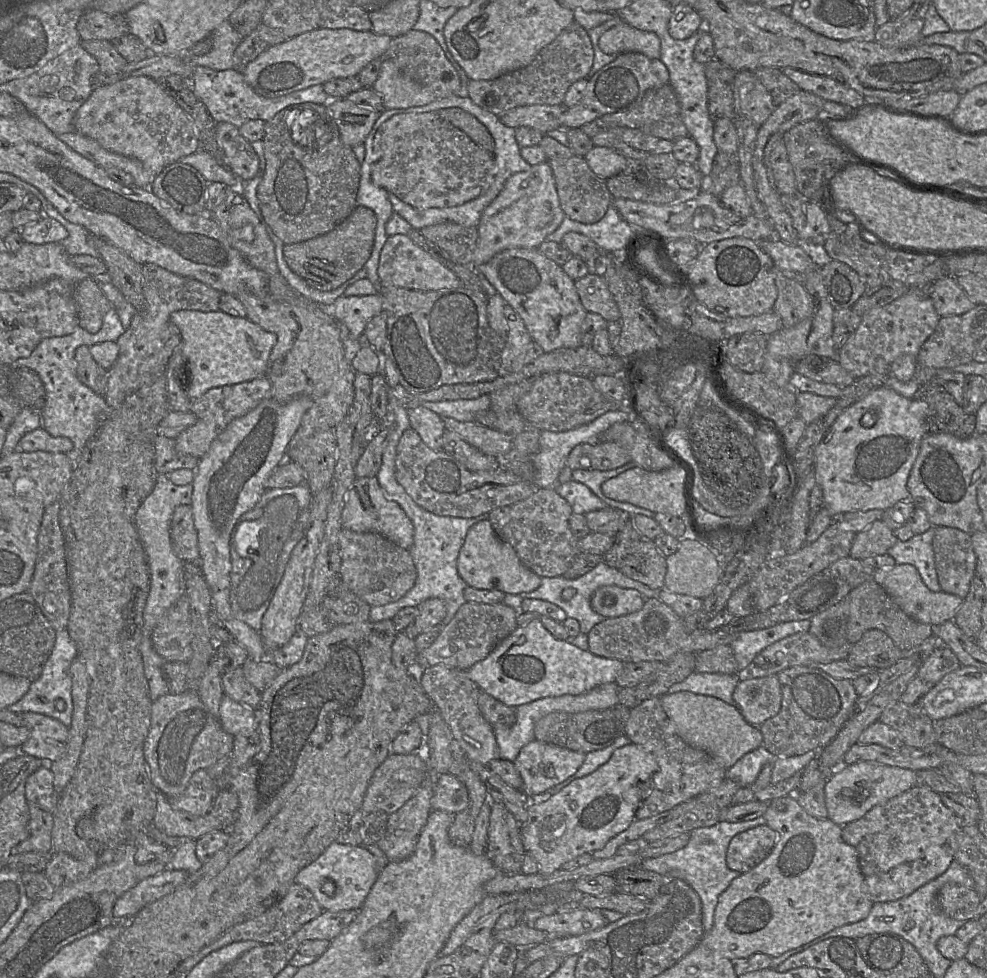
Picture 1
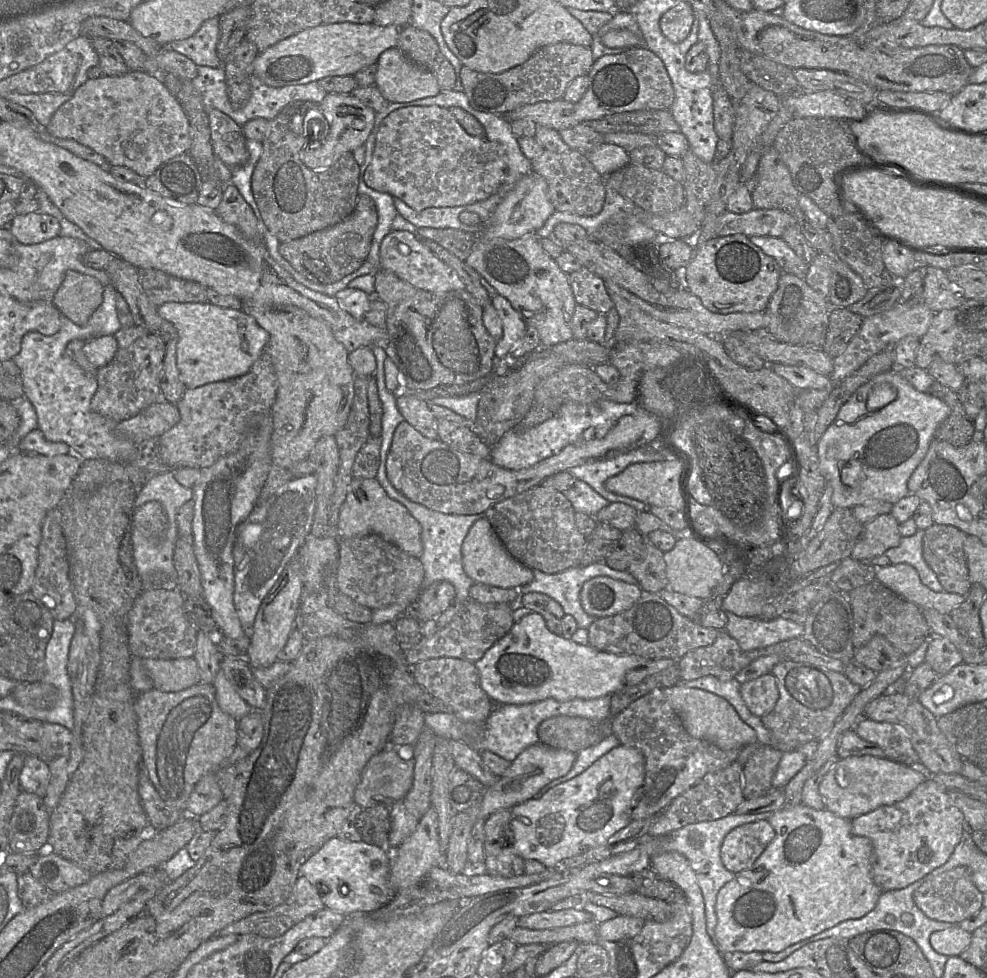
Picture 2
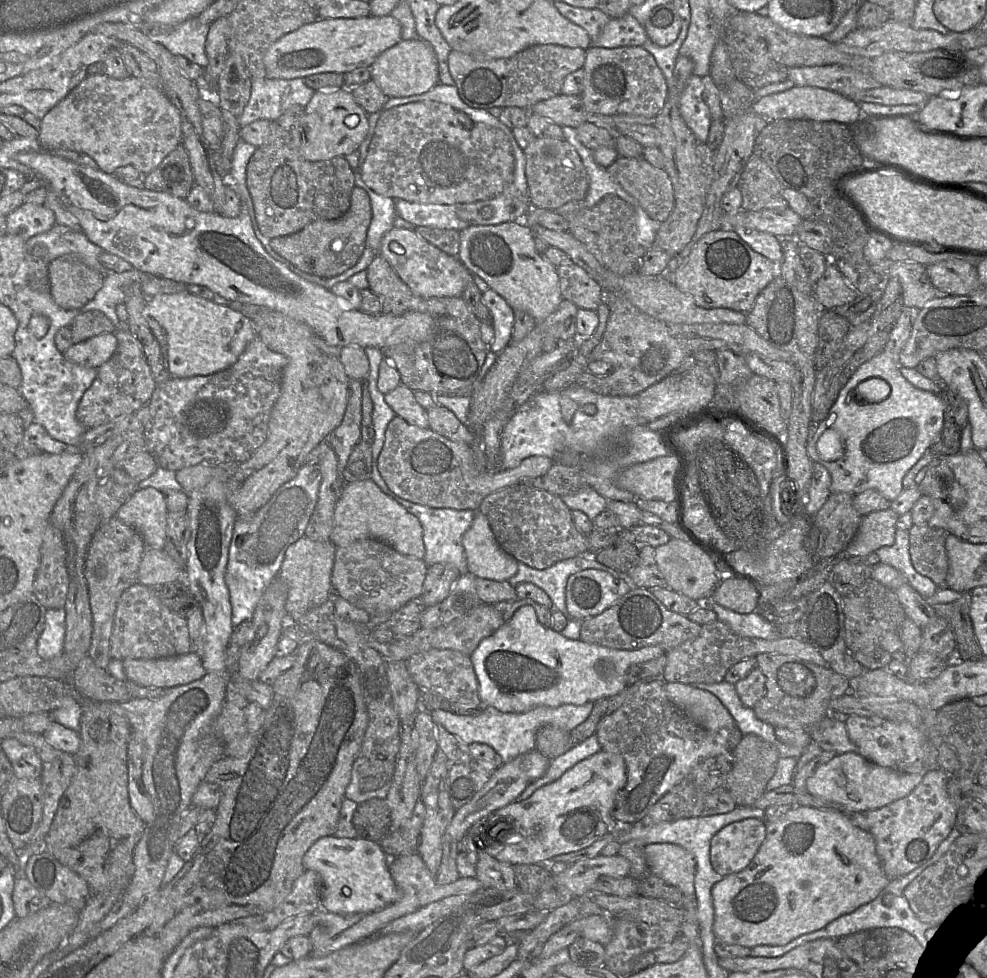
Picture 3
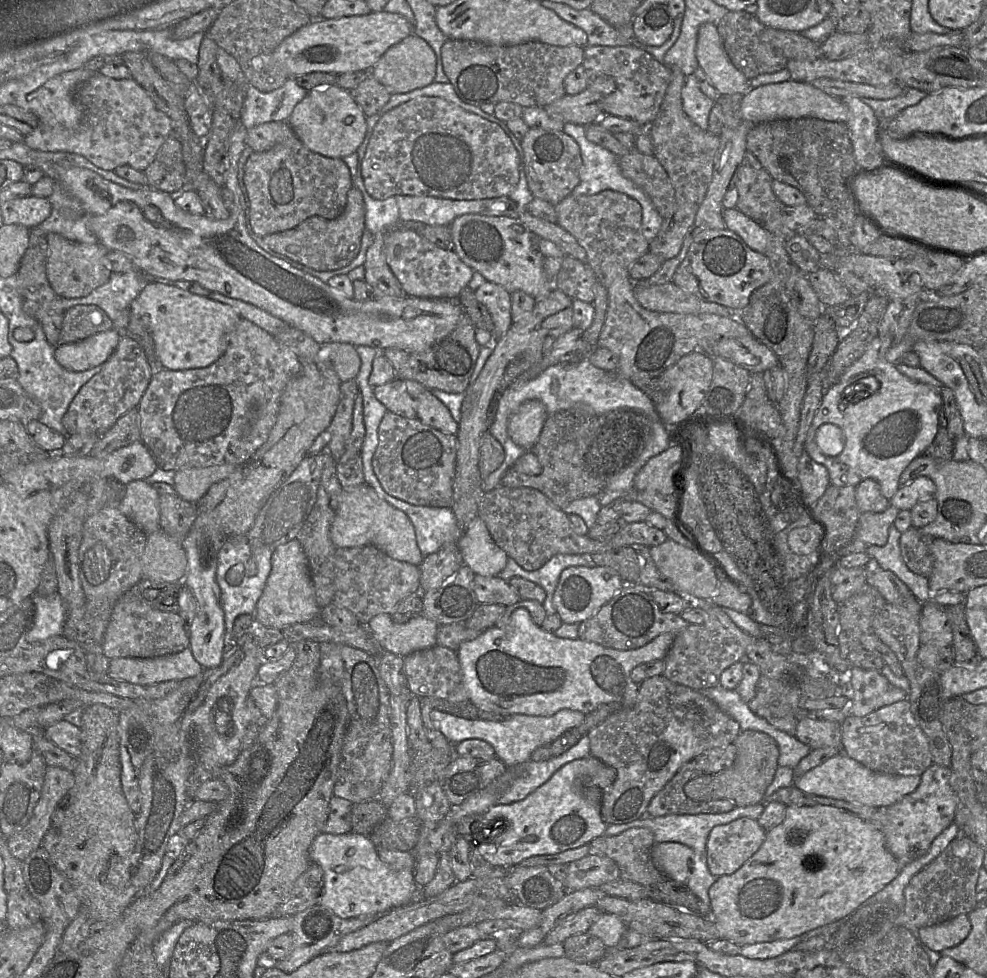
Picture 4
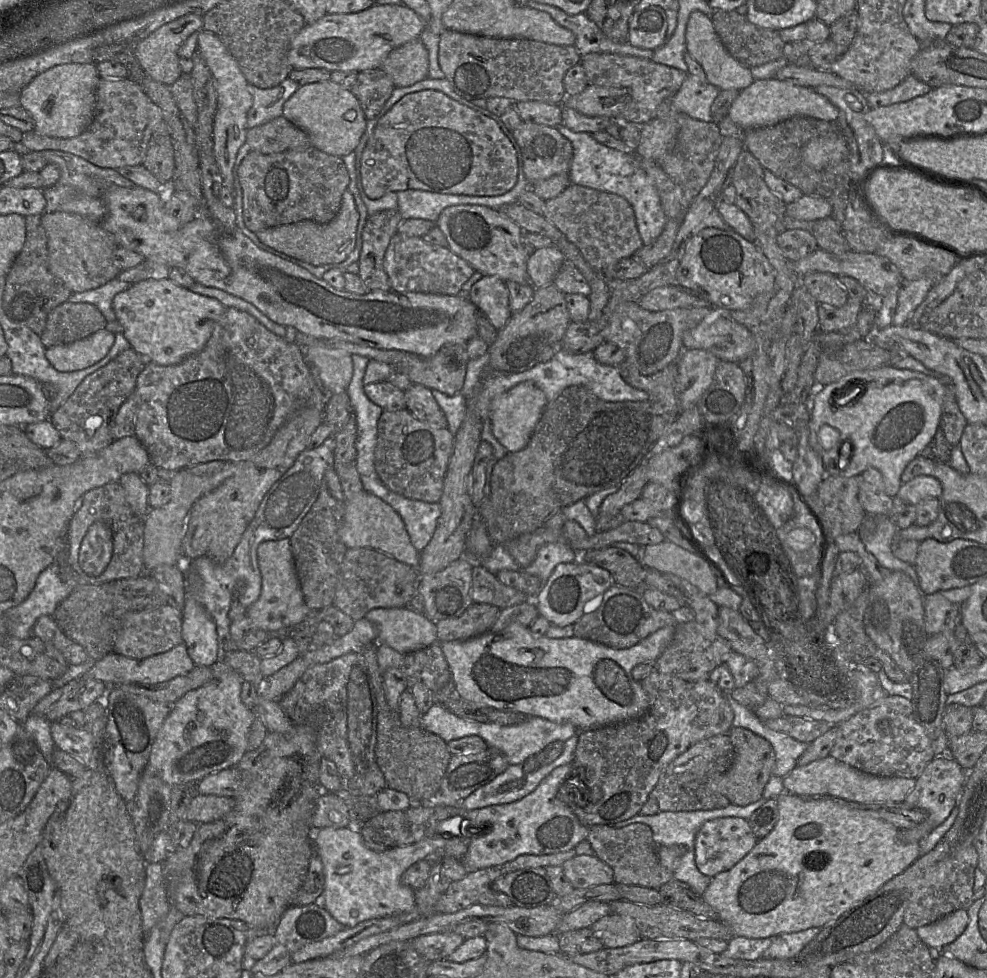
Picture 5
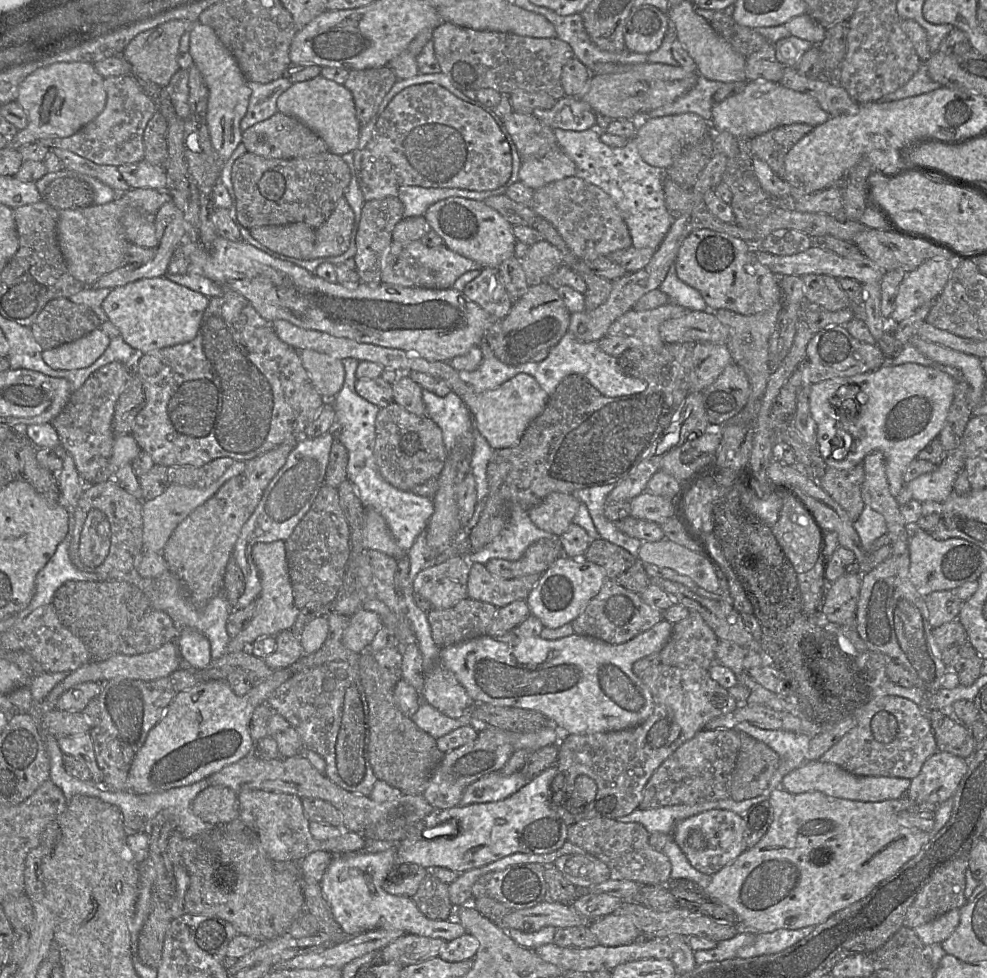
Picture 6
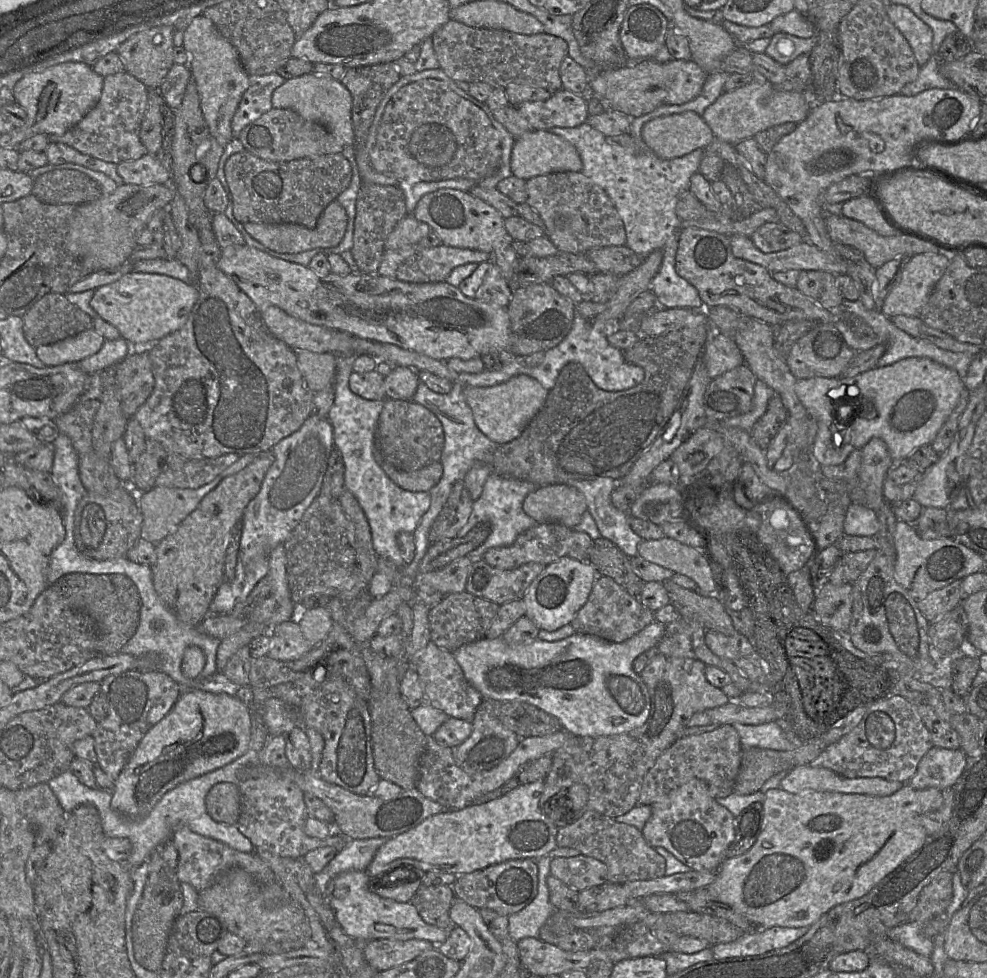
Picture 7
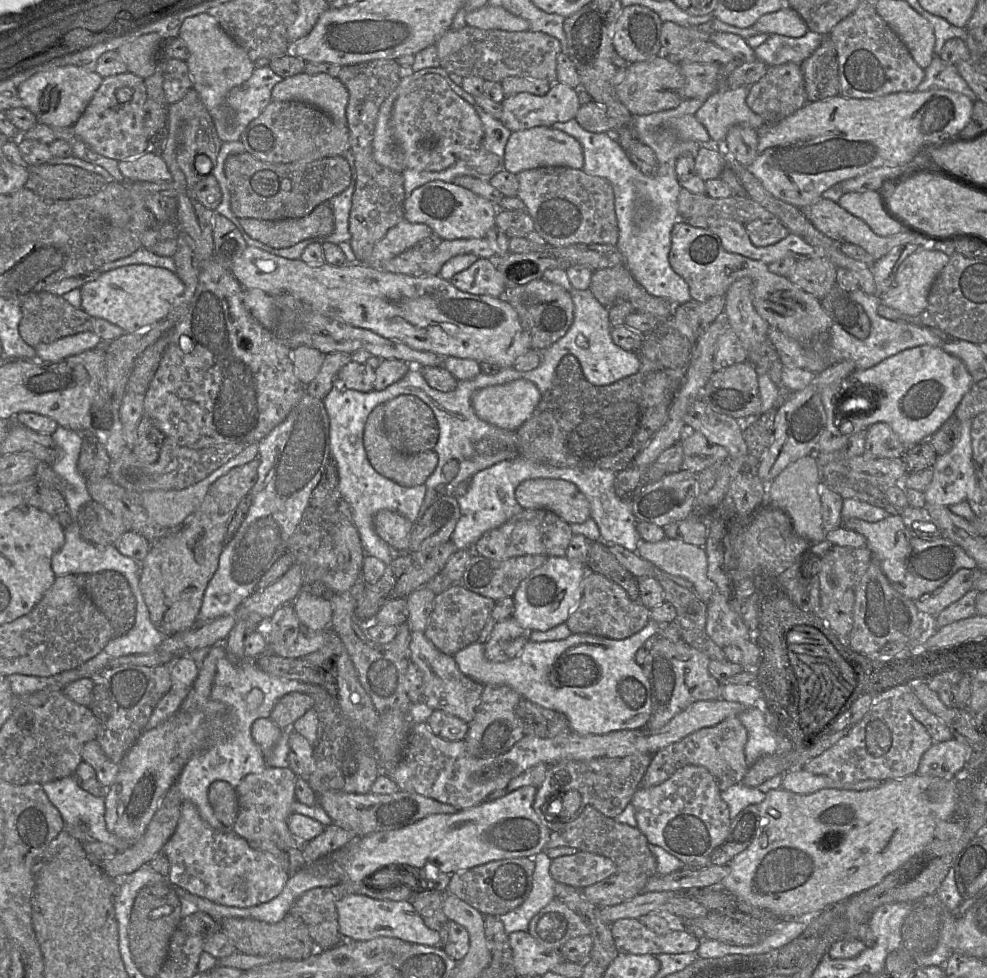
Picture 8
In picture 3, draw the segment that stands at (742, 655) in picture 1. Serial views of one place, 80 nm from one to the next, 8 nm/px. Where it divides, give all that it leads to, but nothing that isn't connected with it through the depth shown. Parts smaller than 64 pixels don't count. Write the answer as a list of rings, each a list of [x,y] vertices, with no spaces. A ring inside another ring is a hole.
[[[702,601],[702,604],[710,607],[717,614],[718,619],[728,624],[739,636],[767,640],[780,638],[777,628],[757,611],[740,614],[713,601]]]

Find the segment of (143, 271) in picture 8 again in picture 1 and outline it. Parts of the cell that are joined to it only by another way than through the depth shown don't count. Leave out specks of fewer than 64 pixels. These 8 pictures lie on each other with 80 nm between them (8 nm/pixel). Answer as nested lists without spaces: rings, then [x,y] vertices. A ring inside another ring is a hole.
[[[178,310],[171,314],[170,320],[181,332],[182,354],[190,373],[182,371],[182,378],[179,379],[183,381],[183,386],[187,384],[186,393],[191,399],[201,397],[211,388],[246,382],[266,375],[269,356],[277,342],[277,336],[247,317],[235,317],[221,310]]]

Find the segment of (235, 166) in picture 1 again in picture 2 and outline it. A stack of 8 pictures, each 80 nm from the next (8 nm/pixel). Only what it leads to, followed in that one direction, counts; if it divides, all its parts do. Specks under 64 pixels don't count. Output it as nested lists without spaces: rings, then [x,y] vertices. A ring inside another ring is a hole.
[[[208,108],[208,119],[216,157],[230,168],[245,165],[249,161],[249,153],[242,127],[215,108]]]

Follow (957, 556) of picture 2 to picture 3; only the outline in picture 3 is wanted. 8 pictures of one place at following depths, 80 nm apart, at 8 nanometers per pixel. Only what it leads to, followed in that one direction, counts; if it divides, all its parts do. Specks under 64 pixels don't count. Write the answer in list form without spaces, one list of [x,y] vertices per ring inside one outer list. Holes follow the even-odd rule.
[[[913,525],[908,533],[909,553],[914,569],[937,586],[946,587],[949,564],[945,540],[950,534],[941,528],[917,525]]]

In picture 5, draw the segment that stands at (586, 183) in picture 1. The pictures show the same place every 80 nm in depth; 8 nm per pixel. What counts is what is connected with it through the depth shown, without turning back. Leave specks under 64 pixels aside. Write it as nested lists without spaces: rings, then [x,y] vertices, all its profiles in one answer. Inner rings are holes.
[[[523,121],[512,131],[512,135],[521,149],[523,170],[529,184],[534,185],[554,175],[569,173],[573,160],[573,145],[557,127]]]

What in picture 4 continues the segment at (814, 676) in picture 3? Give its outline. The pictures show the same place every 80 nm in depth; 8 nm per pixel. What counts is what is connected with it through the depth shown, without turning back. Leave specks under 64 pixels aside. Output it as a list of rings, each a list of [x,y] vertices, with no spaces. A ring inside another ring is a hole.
[[[755,637],[754,642],[746,650],[745,660],[756,664],[760,669],[760,678],[756,687],[755,697],[747,704],[749,708],[758,716],[764,719],[783,717],[788,714],[808,714],[802,713],[799,709],[799,700],[803,696],[803,687],[809,682],[807,668],[795,663],[788,655],[778,653],[764,637]]]

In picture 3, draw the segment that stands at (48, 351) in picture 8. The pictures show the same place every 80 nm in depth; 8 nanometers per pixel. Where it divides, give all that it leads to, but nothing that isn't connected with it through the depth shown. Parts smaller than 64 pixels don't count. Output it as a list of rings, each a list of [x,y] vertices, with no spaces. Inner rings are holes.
[[[104,333],[70,346],[64,357],[80,366],[99,369],[114,354],[117,338],[114,333]]]

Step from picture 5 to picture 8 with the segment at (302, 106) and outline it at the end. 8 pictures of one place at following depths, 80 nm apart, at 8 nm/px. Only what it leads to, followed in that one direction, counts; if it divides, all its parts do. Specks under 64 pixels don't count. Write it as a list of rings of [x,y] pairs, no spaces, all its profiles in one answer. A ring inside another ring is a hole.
[[[302,72],[276,84],[271,99],[313,105],[327,113],[339,126],[347,126],[349,92],[337,77],[325,73],[310,75]]]

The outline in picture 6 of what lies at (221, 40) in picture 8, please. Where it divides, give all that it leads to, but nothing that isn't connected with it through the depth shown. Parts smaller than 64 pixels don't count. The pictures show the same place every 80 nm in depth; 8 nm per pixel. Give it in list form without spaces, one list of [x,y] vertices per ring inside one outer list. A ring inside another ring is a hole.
[[[196,22],[191,25],[189,37],[188,53],[203,76],[209,90],[207,127],[210,138],[224,165],[237,146],[242,143],[243,131],[240,128],[240,123],[248,109],[251,89],[236,59],[211,27]]]

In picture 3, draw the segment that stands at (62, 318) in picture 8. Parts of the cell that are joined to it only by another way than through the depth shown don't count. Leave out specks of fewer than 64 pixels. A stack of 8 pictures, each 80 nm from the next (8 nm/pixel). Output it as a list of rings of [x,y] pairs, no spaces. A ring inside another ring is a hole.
[[[81,311],[69,326],[73,344],[104,333],[115,333],[116,326],[100,311]]]

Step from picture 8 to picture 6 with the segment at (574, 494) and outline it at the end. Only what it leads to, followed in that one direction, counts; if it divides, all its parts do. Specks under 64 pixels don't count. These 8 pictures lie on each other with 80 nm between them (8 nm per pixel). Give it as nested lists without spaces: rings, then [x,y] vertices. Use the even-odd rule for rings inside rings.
[[[554,492],[528,511],[531,521],[551,534],[561,536],[570,525],[581,505],[574,494]]]

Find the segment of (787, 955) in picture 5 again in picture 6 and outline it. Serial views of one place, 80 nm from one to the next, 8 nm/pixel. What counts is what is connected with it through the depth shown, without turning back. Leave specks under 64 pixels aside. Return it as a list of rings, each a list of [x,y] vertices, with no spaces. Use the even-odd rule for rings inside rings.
[[[808,926],[796,930],[778,929],[770,933],[756,933],[754,943],[741,947],[735,958],[750,958],[778,953],[795,945],[811,934],[813,930],[814,927]]]

